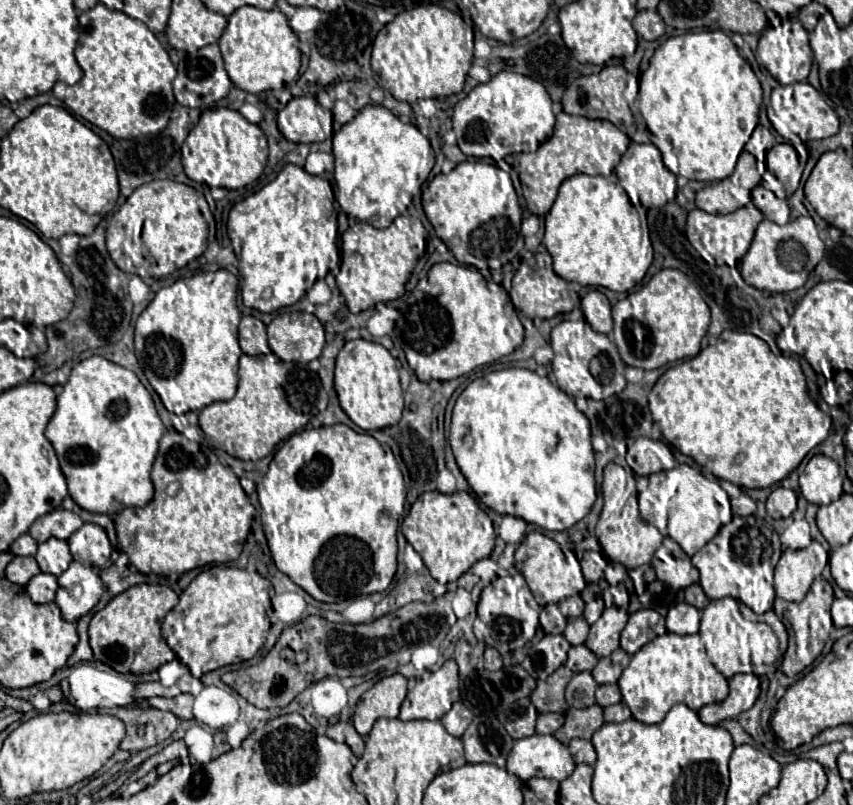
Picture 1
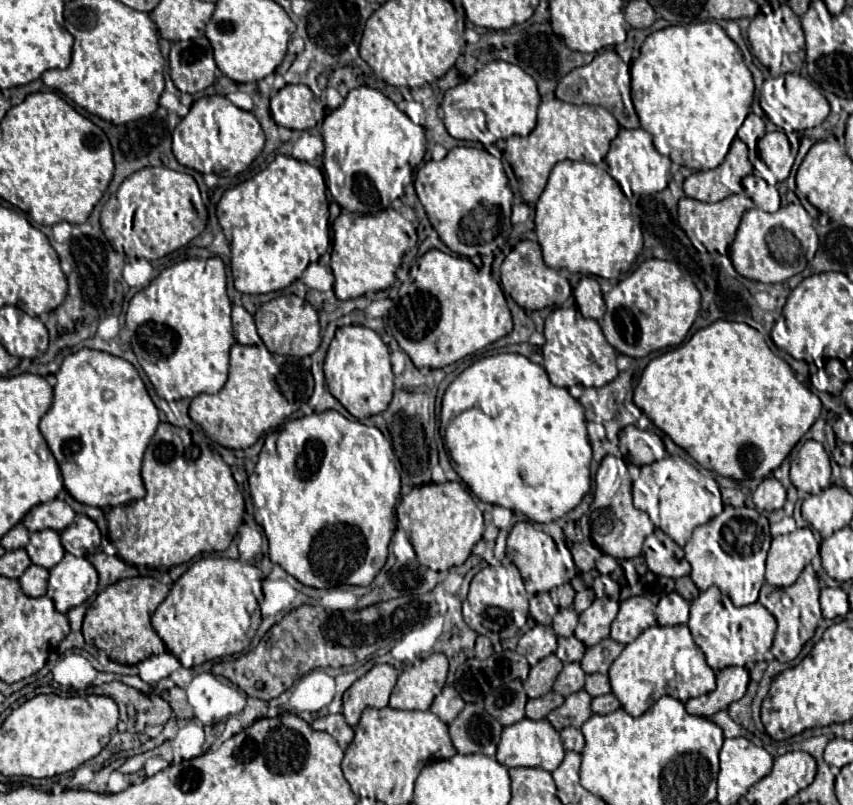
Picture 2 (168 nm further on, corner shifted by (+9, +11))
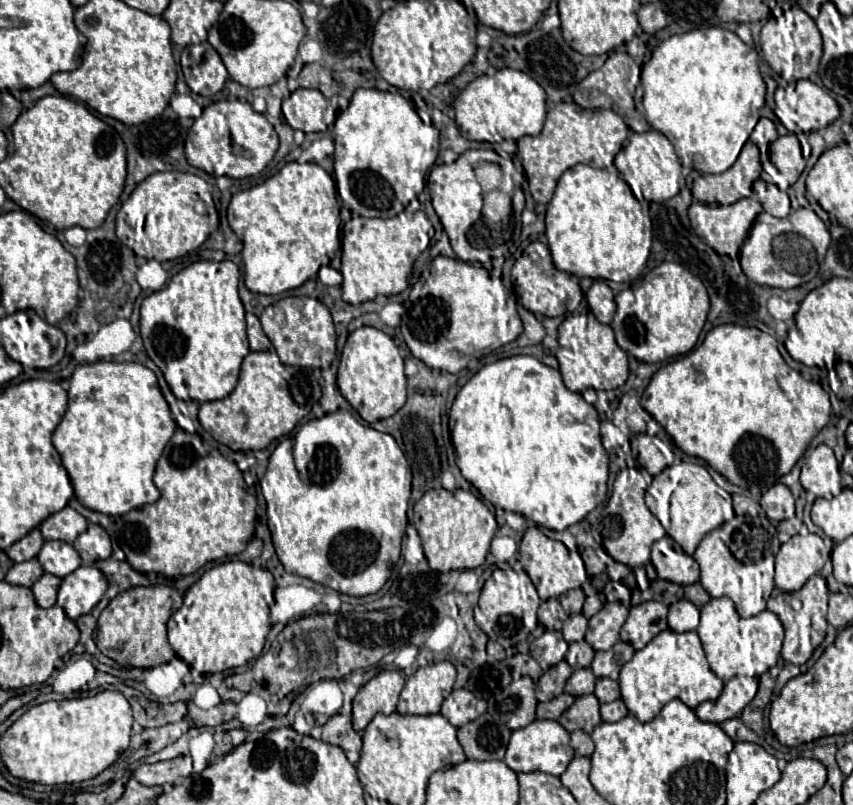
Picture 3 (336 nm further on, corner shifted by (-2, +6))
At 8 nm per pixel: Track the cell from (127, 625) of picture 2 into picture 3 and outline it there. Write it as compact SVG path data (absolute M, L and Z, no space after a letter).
M168 585L134 587L116 595L98 617L98 633L96 633L98 649L106 657L120 663L122 667L150 669L174 659L176 655L170 649L168 639L164 653L164 637L166 637L166 623L180 605L182 605L182 595Z

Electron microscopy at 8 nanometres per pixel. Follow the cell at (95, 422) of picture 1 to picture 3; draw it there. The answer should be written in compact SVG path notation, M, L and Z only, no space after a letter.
M96 361L82 363L72 373L68 389L68 409L52 435L52 443L62 457L62 465L68 471L74 493L78 493L78 501L92 511L114 517L154 503L160 497L152 475L156 461L164 451L164 445L170 441L176 429L178 425L172 419L170 407L160 393L154 371L140 363Z

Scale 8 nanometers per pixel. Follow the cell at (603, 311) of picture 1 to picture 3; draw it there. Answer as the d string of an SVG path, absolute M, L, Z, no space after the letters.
M594 281L586 293L586 299L598 321L602 321L602 323L612 321L612 317L616 313L616 303L614 303L612 289L604 281Z

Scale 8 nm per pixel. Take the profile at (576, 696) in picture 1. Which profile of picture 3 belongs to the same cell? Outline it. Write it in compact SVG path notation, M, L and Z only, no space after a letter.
M578 669L572 673L572 677L566 681L566 693L574 695L574 697L582 697L582 695L590 695L594 693L594 685L596 685L596 677L592 673L592 669Z

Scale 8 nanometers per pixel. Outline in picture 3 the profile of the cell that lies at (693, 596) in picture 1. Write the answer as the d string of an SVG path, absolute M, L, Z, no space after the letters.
M700 583L686 585L686 587L684 587L684 595L686 595L688 601L692 601L692 603L698 605L698 607L702 607L702 605L706 605L706 603L710 601L710 595L704 591L704 587L702 587Z

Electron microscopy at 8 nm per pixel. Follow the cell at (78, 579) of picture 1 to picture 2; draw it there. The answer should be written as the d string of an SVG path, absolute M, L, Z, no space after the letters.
M65 554L65 558L49 572L47 596L55 602L55 608L61 614L83 604L97 590L97 570L85 558Z

